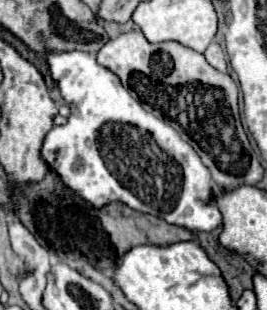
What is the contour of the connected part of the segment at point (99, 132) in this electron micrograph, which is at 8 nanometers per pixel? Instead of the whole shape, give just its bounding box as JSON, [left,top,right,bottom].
[43,50,221,232]

